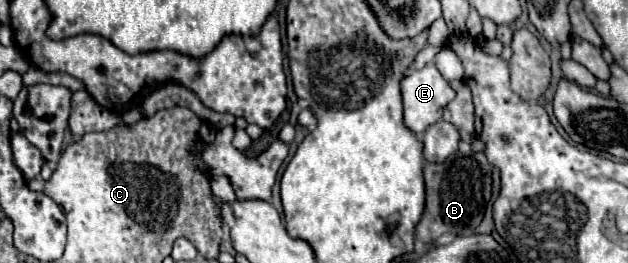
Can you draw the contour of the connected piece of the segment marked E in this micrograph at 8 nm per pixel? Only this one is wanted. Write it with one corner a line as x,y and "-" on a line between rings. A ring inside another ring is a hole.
426,64
422,70
408,74
402,80
402,100
404,100
404,124
418,136
442,118
442,110
456,92
450,82
438,72
434,64

